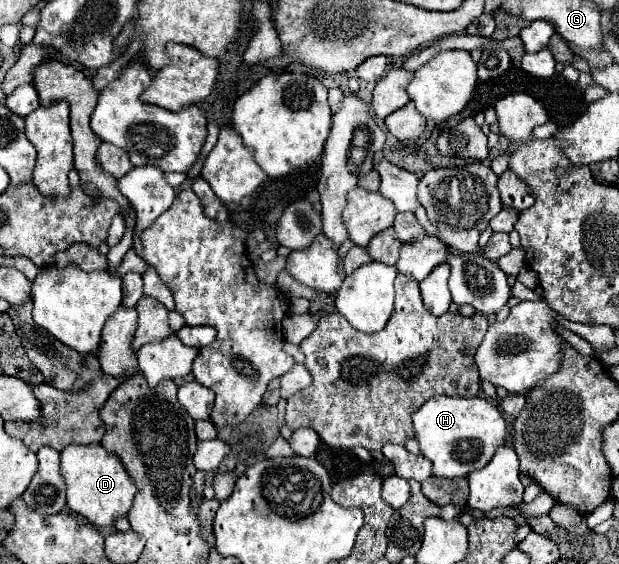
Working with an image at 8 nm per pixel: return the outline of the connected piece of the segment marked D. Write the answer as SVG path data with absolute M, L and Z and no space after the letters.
M68 445L60 451L60 475L66 483L66 505L70 511L86 517L96 527L112 527L114 521L128 513L136 485L128 477L120 459L102 445Z

